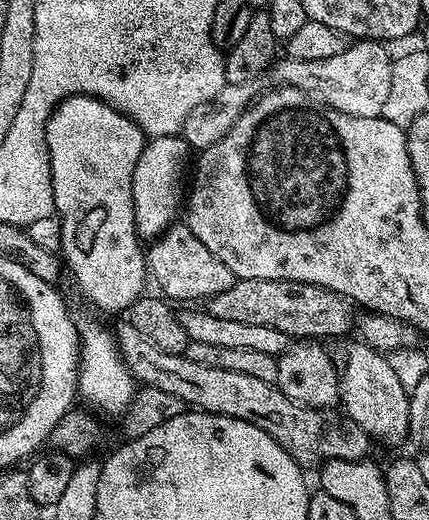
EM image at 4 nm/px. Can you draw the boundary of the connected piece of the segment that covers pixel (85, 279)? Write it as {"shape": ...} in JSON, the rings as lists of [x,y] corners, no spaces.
{"shape":[[[66,96],[49,115],[45,141],[51,162],[51,190],[55,215],[61,222],[61,250],[64,267],[73,275],[81,296],[101,312],[128,313],[146,291],[147,252],[137,235],[133,205],[135,162],[143,154],[147,137],[130,116],[112,108],[96,96]]]}

